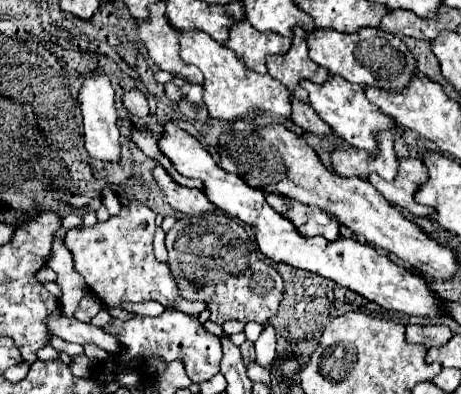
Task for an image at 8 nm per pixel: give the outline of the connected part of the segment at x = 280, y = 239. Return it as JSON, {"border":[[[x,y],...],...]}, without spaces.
{"border":[[[167,123],[165,133],[159,139],[159,149],[181,175],[201,179],[205,183],[205,195],[213,205],[247,223],[257,237],[257,245],[261,253],[271,261],[281,261],[291,267],[327,277],[337,285],[347,287],[369,301],[375,301],[383,309],[401,311],[407,315],[421,315],[421,317],[441,315],[441,301],[427,287],[427,283],[421,277],[417,277],[413,271],[395,265],[387,255],[383,255],[381,251],[373,249],[367,243],[361,245],[357,239],[339,237],[337,243],[335,241],[329,243],[323,237],[303,237],[289,219],[285,219],[283,215],[279,215],[275,209],[269,207],[261,191],[245,185],[245,181],[241,181],[239,177],[225,173],[215,163],[215,159],[201,147],[201,143],[189,133],[185,133],[183,129],[179,129],[177,125]]]}

